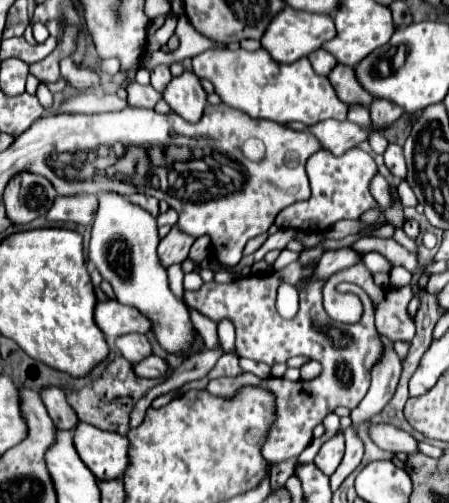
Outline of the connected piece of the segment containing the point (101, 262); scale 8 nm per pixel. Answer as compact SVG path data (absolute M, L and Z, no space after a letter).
M117 192L97 194L99 208L91 228L89 240L89 260L97 266L103 280L113 286L115 298L121 304L135 306L153 322L153 332L157 334L159 344L177 356L189 358L189 346L193 342L193 324L185 304L181 304L169 290L167 272L161 268L157 258L157 224L155 218L143 210L139 204L129 202Z

